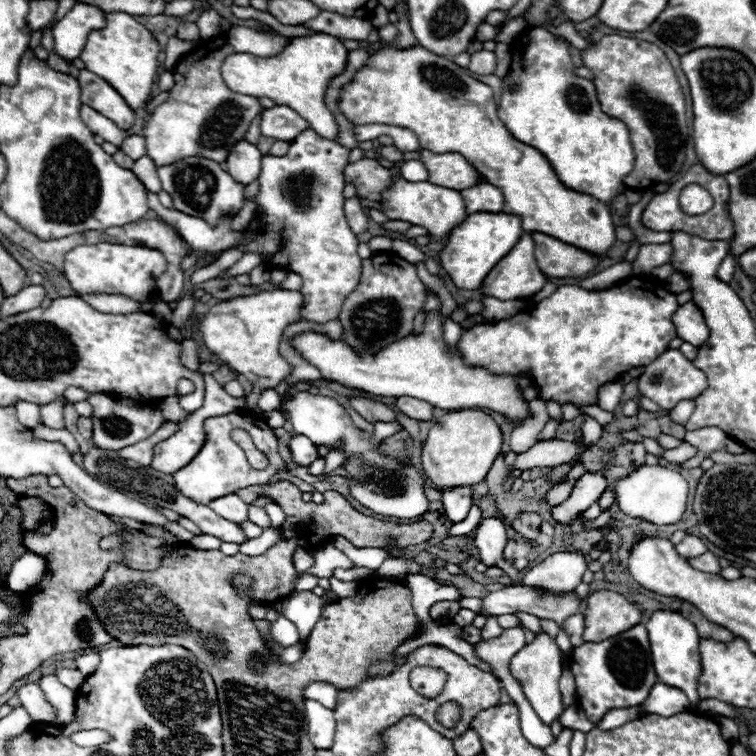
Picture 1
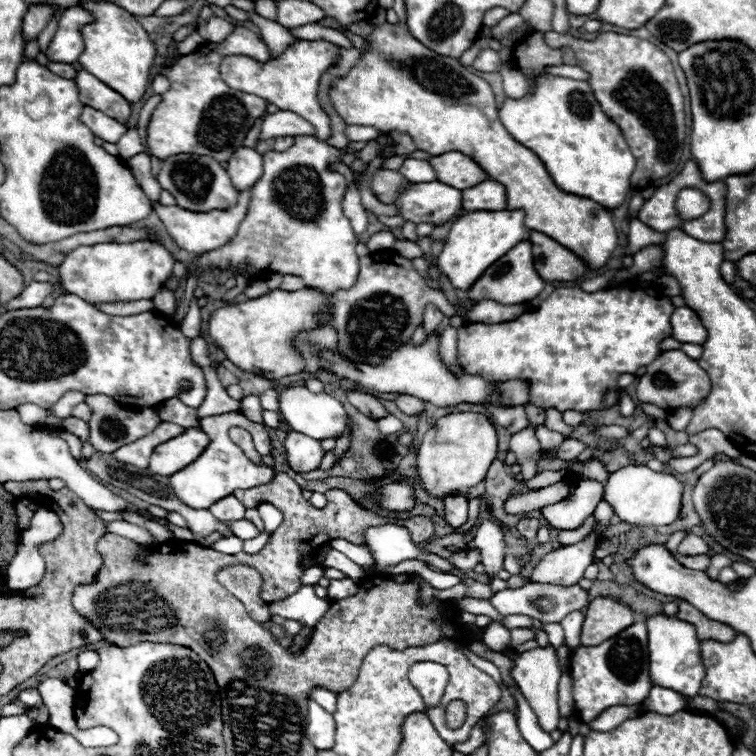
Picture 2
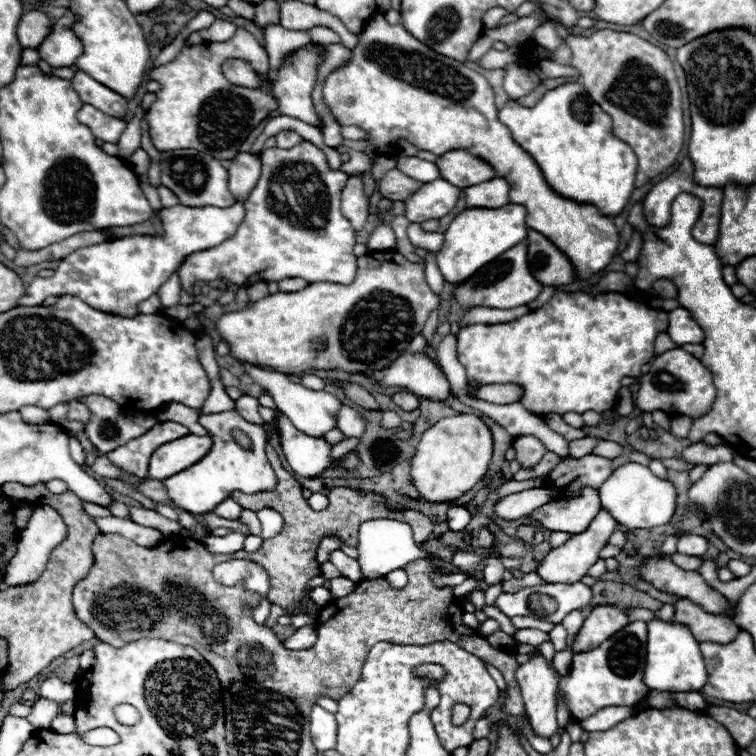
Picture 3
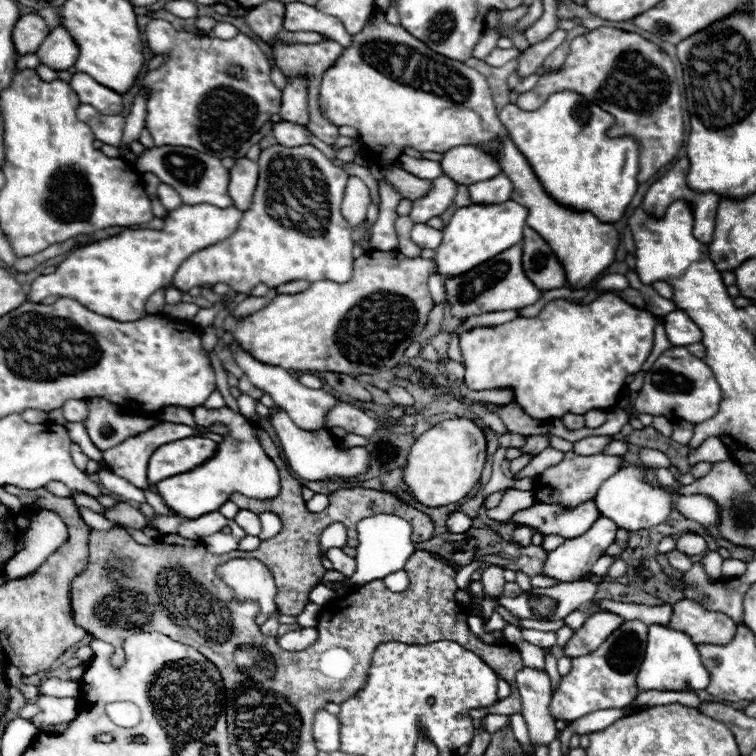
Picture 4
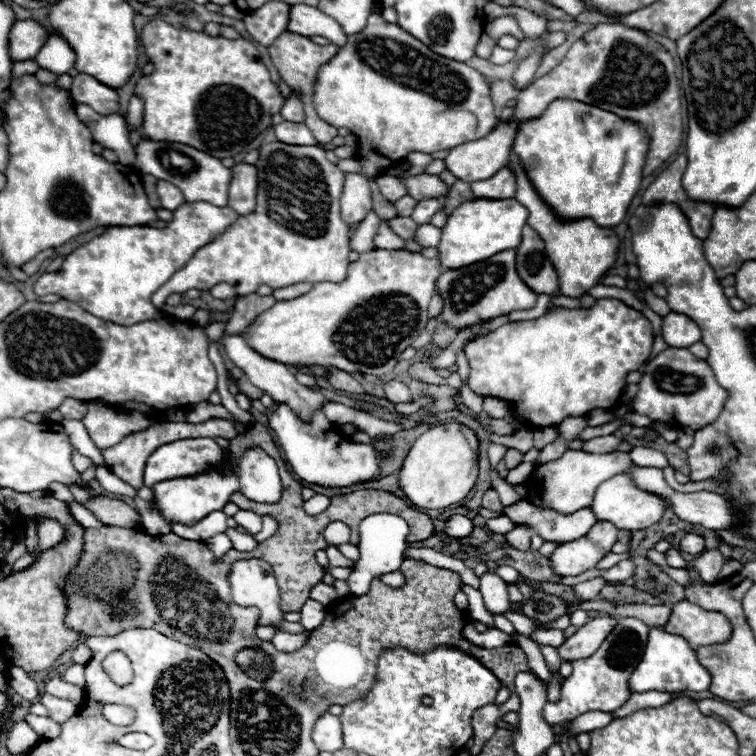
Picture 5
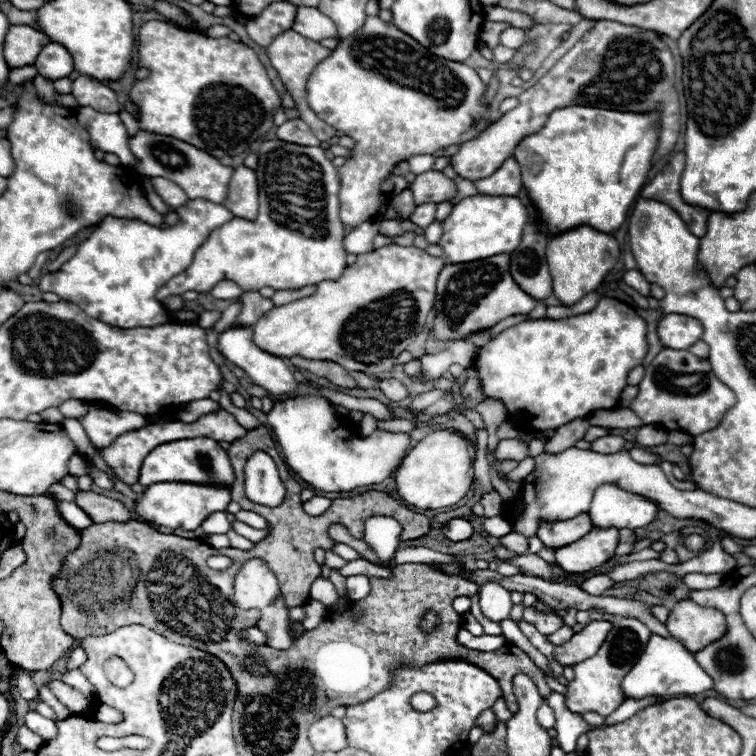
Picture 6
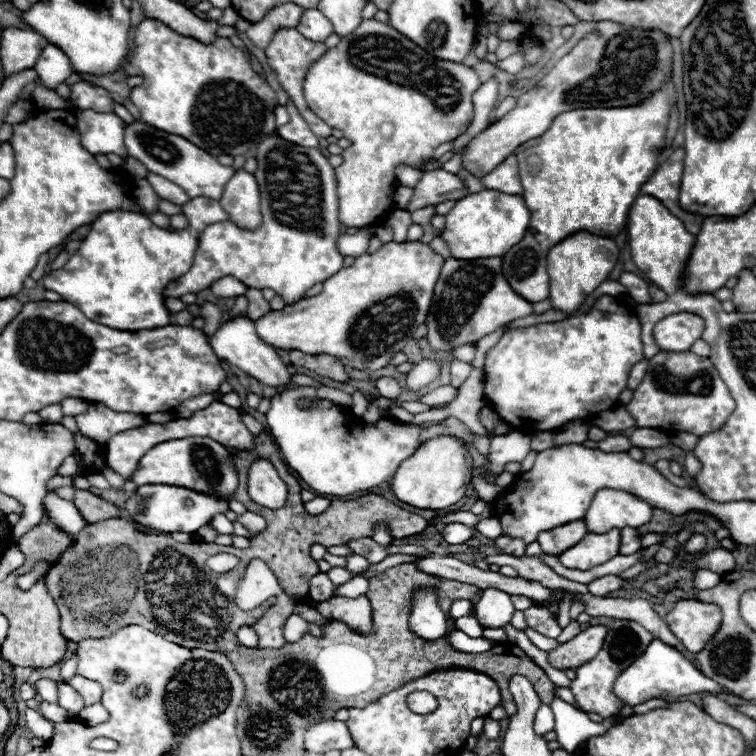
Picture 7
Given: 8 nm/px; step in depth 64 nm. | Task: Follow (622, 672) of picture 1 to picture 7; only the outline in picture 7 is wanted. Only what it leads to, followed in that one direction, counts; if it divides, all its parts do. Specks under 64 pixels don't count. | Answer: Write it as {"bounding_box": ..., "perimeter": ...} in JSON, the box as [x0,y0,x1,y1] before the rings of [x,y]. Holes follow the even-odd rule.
{"bounding_box":[534,620,654,736],"perimeter":[[[608,620],[606,626],[608,626],[608,634],[604,638],[602,650],[590,662],[586,662],[584,666],[578,666],[576,678],[572,680],[572,694],[580,704],[580,708],[584,712],[600,714],[602,718],[614,716],[622,708],[622,702],[612,694],[612,682],[616,674],[620,674],[620,670],[626,670],[654,640],[654,636],[648,630],[644,630],[638,622],[632,622],[632,620]],[[542,704],[540,710],[536,712],[536,720],[534,720],[534,730],[538,736],[544,736],[546,732],[554,730],[554,714],[550,710],[550,706]]]}

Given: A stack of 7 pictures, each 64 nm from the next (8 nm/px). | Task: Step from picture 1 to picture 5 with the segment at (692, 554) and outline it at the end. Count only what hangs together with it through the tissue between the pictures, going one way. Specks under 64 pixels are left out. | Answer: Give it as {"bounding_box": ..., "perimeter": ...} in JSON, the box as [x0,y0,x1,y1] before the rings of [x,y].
{"bounding_box":[680,534,704,554],"perimeter":[[[686,534],[680,540],[680,548],[688,554],[700,554],[704,552],[704,538],[698,534]]]}

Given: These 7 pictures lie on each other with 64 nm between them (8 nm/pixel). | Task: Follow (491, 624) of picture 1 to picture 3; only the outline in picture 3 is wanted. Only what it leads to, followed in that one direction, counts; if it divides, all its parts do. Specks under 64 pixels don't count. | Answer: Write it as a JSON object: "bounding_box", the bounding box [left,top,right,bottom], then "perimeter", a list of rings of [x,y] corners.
{"bounding_box":[486,630,515,649],"perimeter":[[[502,630],[496,631],[494,634],[487,636],[486,640],[496,649],[511,648],[515,645],[514,639]]]}

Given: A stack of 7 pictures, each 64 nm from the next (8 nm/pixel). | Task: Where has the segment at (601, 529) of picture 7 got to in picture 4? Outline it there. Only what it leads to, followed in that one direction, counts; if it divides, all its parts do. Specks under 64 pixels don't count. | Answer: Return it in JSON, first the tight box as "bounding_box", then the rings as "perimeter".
{"bounding_box":[596,466,672,532],"perimeter":[[[626,466],[622,470],[618,470],[612,478],[608,478],[598,494],[596,494],[596,508],[602,516],[610,518],[612,522],[616,522],[618,528],[624,528],[628,532],[636,532],[636,530],[644,530],[644,528],[652,528],[662,524],[670,512],[672,512],[672,492],[664,486],[650,486],[644,482],[644,468],[642,466]]]}

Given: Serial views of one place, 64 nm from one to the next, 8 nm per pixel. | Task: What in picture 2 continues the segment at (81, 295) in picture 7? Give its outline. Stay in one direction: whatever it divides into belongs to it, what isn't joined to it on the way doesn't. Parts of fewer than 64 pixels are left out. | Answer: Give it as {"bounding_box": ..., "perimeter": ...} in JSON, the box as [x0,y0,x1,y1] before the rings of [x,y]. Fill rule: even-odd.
{"bounding_box":[4,190,250,310],"perimeter":[[[250,190],[242,192],[240,198],[238,198],[238,204],[228,208],[228,210],[192,212],[192,210],[184,210],[180,206],[163,206],[159,202],[154,202],[152,207],[160,220],[164,222],[166,232],[170,234],[170,238],[174,240],[174,244],[178,248],[188,250],[188,252],[196,252],[196,254],[204,254],[208,250],[224,246],[224,242],[228,242],[228,240],[232,240],[236,236],[236,230],[238,230],[238,226],[242,222],[242,214],[246,214],[248,202],[250,202]],[[106,242],[94,246],[80,246],[72,250],[58,268],[58,284],[90,304],[100,302],[136,302],[150,300],[160,290],[162,282],[172,274],[176,260],[160,242]],[[30,282],[18,298],[8,302],[8,308],[4,310],[18,310],[18,308],[38,308],[42,300],[54,292],[54,286],[50,282]]]}

